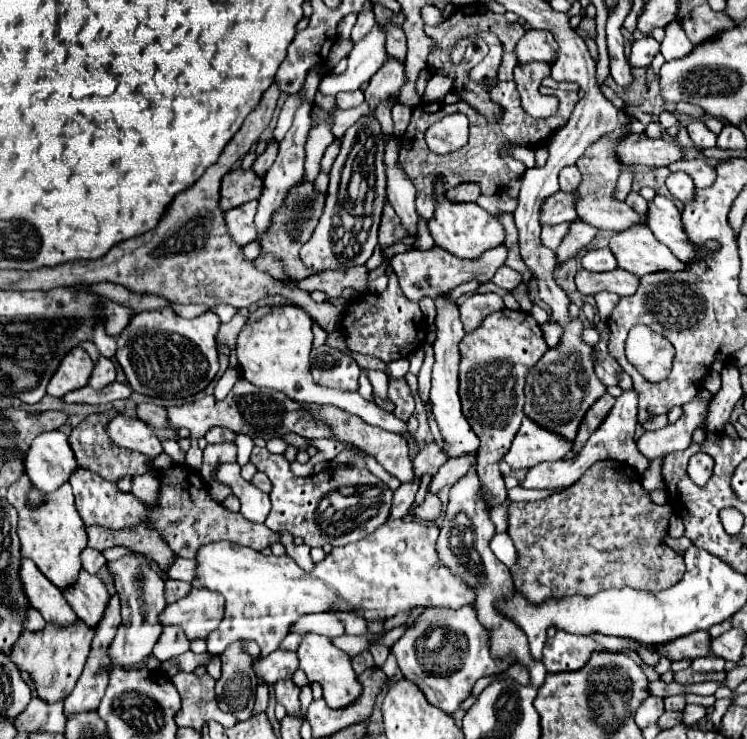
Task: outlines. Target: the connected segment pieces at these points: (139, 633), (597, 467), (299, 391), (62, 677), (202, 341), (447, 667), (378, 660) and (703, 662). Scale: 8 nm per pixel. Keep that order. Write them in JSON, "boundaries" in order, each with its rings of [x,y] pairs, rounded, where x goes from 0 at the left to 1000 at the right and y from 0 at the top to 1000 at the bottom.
{"boundaries":[[[[167,751],[165,756],[149,759],[146,765],[149,765],[154,797],[162,808],[162,835],[165,835],[165,840],[159,846],[159,854],[151,865],[151,870],[143,878],[143,889],[149,894],[146,897],[149,905],[157,905],[157,903],[167,905],[167,903],[186,900],[191,892],[197,892],[202,886],[202,878],[216,859],[210,829],[224,816],[221,816],[221,808],[218,808],[218,781],[216,781],[216,775],[199,770],[197,754]]],[[[799,624],[764,659],[735,670],[730,678],[708,681],[708,691],[681,691],[679,721],[692,743],[692,762],[684,767],[689,797],[714,819],[764,805],[791,808],[821,794],[847,794],[869,802],[896,797],[914,781],[917,770],[914,754],[888,732],[896,724],[893,710],[898,697],[898,683],[880,683],[869,675],[845,629]]],[[[365,413],[355,429],[349,429],[341,437],[325,440],[320,456],[317,456],[317,488],[323,497],[325,510],[344,521],[344,524],[357,524],[368,529],[379,529],[387,540],[400,543],[400,545],[440,545],[440,548],[454,548],[456,553],[481,562],[486,570],[505,575],[515,583],[542,589],[545,586],[545,572],[529,564],[526,559],[513,556],[502,545],[491,545],[481,537],[481,532],[462,532],[462,529],[448,529],[438,526],[430,521],[422,521],[416,505],[414,505],[414,478],[416,478],[416,464],[419,464],[419,451],[416,451],[416,429],[400,418],[398,413]]],[[[103,838],[92,848],[82,848],[76,843],[63,843],[60,851],[55,851],[55,854],[44,854],[44,857],[31,854],[25,859],[23,870],[17,873],[17,881],[12,889],[15,889],[15,894],[20,894],[20,900],[25,900],[28,908],[36,908],[44,916],[44,922],[50,924],[52,943],[58,943],[63,949],[82,949],[100,930],[100,924],[114,903],[127,857],[130,857],[130,851],[119,848],[108,838]]],[[[229,415],[181,424],[157,456],[157,491],[183,532],[213,540],[256,537],[272,529],[293,502],[288,464],[293,440],[296,434],[285,421],[261,432],[245,432]]],[[[622,819],[617,824],[580,821],[569,824],[558,840],[523,876],[539,916],[556,924],[572,949],[596,965],[614,959],[614,951],[628,943],[631,930],[641,916],[663,913],[687,900],[687,889],[660,892],[652,881],[652,851],[639,840],[636,827]]],[[[497,871],[494,880],[499,886],[502,903],[510,904],[521,886],[521,877]]],[[[946,886],[946,889],[936,889],[925,894],[925,905],[930,905],[933,911],[949,911],[949,908],[968,908],[971,905],[971,894],[965,889],[957,886]]]]}

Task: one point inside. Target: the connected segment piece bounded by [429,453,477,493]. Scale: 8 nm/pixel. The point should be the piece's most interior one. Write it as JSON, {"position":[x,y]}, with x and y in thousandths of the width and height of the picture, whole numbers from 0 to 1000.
{"position":[608,635]}

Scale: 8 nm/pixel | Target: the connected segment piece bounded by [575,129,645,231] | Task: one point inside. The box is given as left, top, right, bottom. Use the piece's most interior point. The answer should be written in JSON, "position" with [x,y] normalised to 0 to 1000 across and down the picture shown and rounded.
{"position":[797,275]}

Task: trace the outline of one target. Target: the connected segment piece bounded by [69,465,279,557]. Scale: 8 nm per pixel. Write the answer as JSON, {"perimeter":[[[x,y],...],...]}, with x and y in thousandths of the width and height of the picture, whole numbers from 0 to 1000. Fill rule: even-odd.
{"perimeter":[[[229,629],[224,635],[213,635],[213,664],[207,683],[197,683],[178,667],[165,667],[157,659],[149,659],[146,651],[111,632],[103,632],[95,640],[92,654],[100,667],[100,686],[114,713],[133,710],[149,719],[162,719],[197,708],[197,713],[210,719],[240,754],[261,754],[261,743],[282,732],[309,732],[336,743],[355,743],[357,737],[373,732],[373,721],[357,716],[349,708],[336,708],[323,694],[312,694],[290,681],[280,670],[269,643],[250,629]]]}

